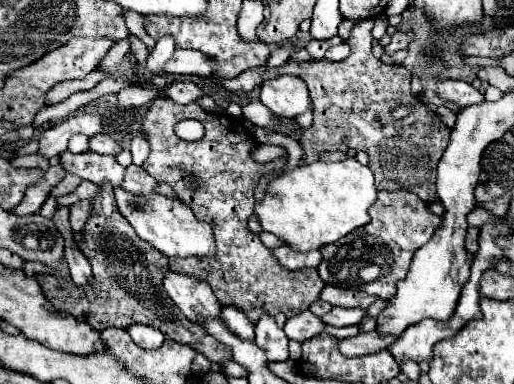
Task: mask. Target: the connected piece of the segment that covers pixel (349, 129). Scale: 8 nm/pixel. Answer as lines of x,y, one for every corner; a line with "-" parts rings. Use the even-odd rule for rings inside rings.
374,19
354,25
346,41
352,53
344,61
286,61
276,69
268,69
264,79
294,75
308,85
314,105
314,123
300,139
306,165
314,163
320,151
366,151
378,191
410,191
424,203
434,203
438,201
434,183
436,165
450,141
450,127
410,93
412,75
406,67
386,65
372,55
372,27
-
398,105
412,105
414,109
404,119
392,119
390,109

